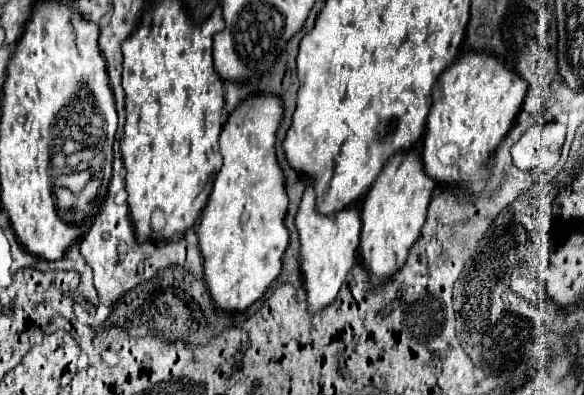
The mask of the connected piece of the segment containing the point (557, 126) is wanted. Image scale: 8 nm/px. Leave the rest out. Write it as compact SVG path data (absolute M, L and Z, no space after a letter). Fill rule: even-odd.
M561 123L535 125L511 147L513 163L519 169L549 171L559 161L563 141L565 125Z

